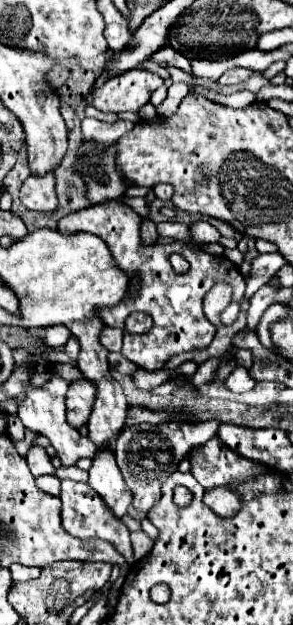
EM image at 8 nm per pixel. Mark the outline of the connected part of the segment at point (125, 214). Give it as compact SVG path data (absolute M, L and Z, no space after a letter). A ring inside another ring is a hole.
M111 200L111 202L103 202L97 206L89 206L79 212L67 214L65 218L59 220L57 230L61 230L61 234L87 232L87 234L95 234L95 236L103 238L103 242L107 244L119 270L127 276L129 274L141 276L139 290L135 294L127 294L117 306L99 310L99 318L105 322L105 326L123 330L129 314L133 314L133 312L149 314L153 318L151 330L145 334L125 332L121 354L145 370L161 370L171 356L181 354L181 352L203 350L211 344L211 340L215 336L215 326L203 314L203 296L217 282L226 282L233 286L231 304L221 312L221 324L229 326L237 320L239 304L241 304L243 292L245 292L245 279L237 270L238 267L232 263L231 271L227 272L229 268L224 268L223 256L217 257L196 248L189 248L183 242L175 242L175 244L157 242L153 246L145 246L140 236L142 221L143 218L133 212L129 204L125 204L121 200ZM171 254L181 254L191 264L191 268L185 274L177 274L169 262ZM213 262L217 262L219 266L212 268Z

